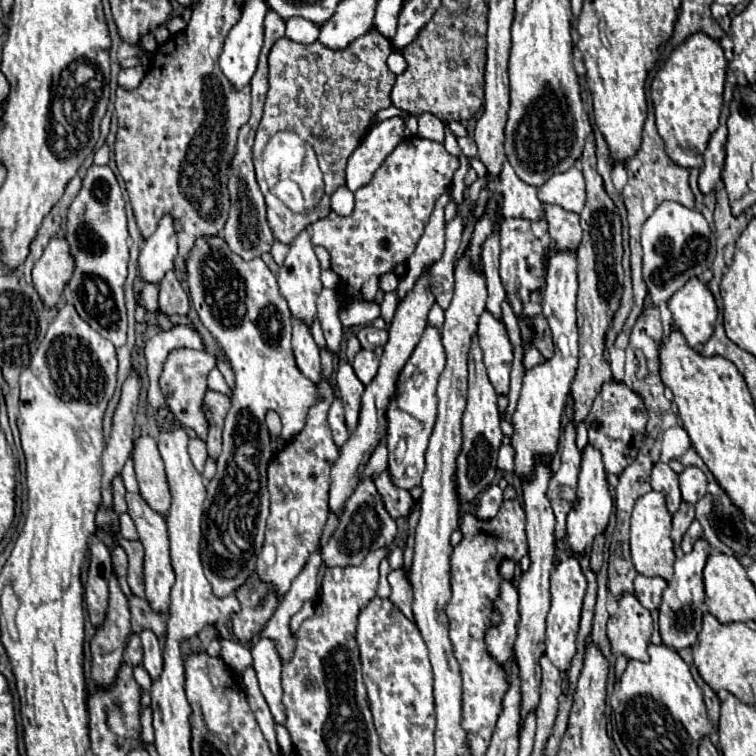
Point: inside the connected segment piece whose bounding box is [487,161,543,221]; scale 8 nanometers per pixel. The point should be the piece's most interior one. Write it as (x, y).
(519, 200)

